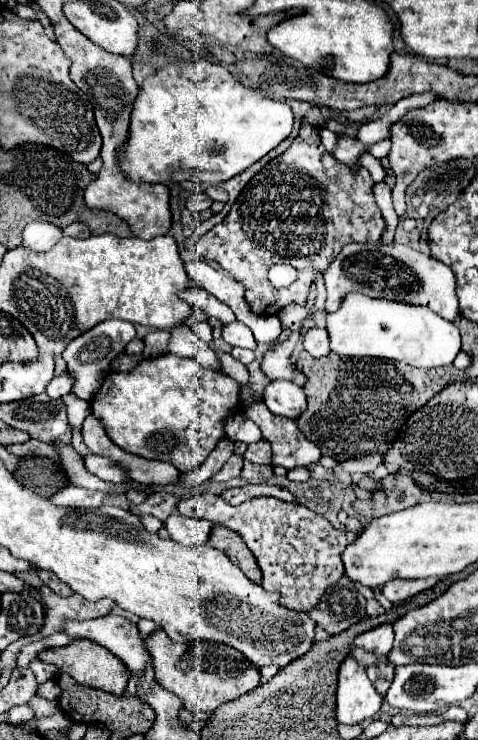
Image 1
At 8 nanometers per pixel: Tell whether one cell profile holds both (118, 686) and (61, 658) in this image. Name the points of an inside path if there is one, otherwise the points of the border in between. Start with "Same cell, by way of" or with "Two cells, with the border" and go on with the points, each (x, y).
Same cell, by way of (112, 671)

